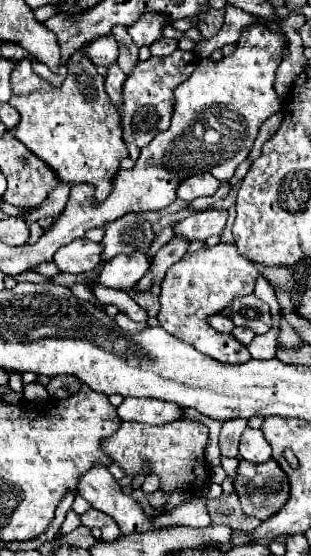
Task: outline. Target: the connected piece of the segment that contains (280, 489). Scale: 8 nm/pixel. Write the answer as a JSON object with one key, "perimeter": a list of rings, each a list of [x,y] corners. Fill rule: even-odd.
{"perimeter":[[[241,459],[239,463],[239,475],[235,479],[235,487],[241,487],[243,481],[245,485],[255,485],[255,487],[261,487],[263,491],[267,491],[269,495],[269,503],[261,509],[253,507],[249,499],[243,499],[241,497],[241,507],[247,515],[253,515],[261,521],[273,517],[281,505],[285,505],[285,501],[289,499],[289,477],[285,477],[285,471],[281,469],[281,465],[277,465],[277,461],[269,459],[267,463],[261,463],[261,465],[253,465],[253,463],[247,463],[245,459]]]}

